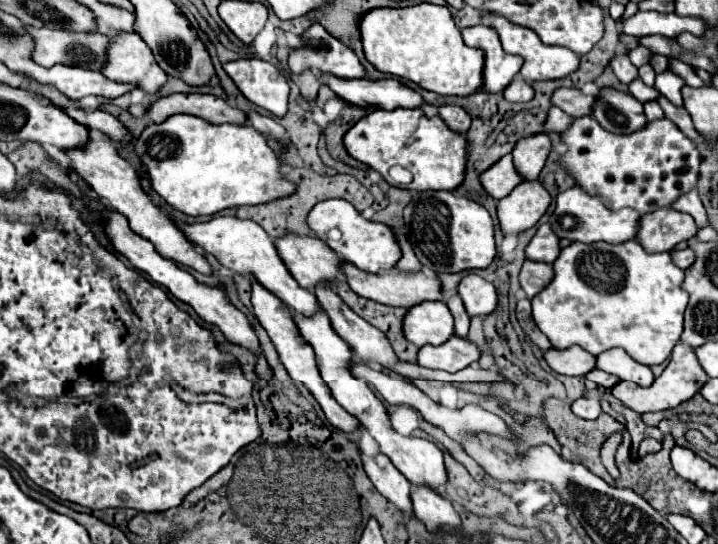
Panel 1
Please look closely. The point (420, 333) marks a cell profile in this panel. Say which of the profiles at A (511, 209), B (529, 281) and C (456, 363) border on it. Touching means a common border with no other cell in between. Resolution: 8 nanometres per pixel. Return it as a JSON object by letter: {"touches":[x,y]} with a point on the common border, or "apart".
{"A":"apart","B":"apart","C":{"touches":[438,344]}}

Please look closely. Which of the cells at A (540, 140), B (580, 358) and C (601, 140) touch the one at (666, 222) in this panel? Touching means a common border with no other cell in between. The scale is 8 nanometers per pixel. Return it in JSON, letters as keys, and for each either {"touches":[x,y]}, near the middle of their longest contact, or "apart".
{"A":"apart","B":"apart","C":{"touches":[656,209]}}

